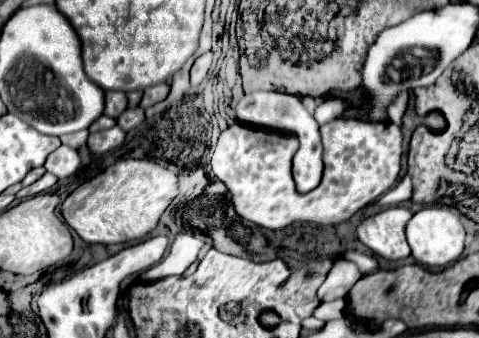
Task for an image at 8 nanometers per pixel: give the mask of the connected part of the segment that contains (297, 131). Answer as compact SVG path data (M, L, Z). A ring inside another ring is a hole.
M256 91L250 95L244 95L236 107L238 121L248 123L248 125L258 125L258 127L268 127L268 129L280 129L294 133L300 139L300 149L294 155L294 167L292 175L296 181L296 189L300 193L308 193L320 185L322 179L322 141L320 141L320 131L316 125L316 119L304 109L300 103L300 97L294 95L284 95L284 93L268 93L268 91Z

